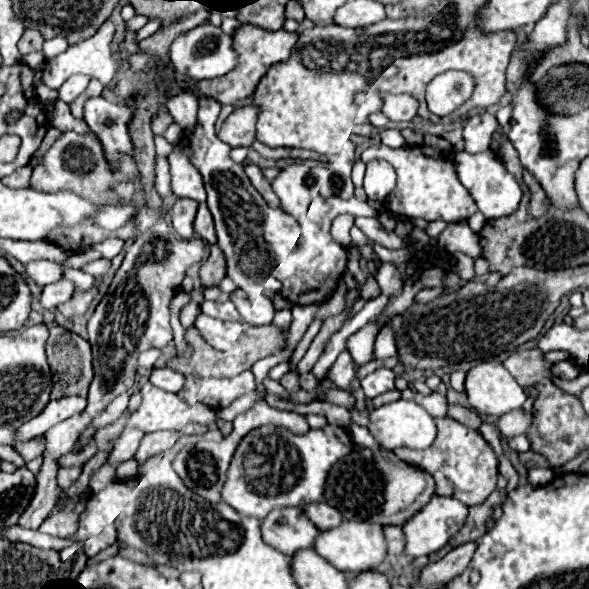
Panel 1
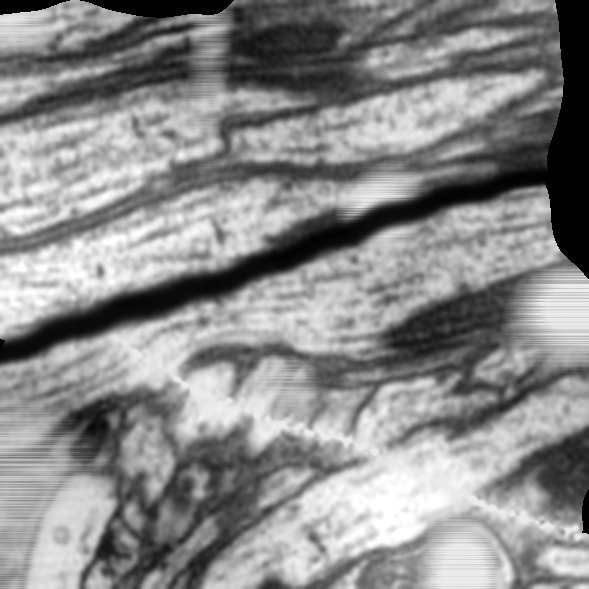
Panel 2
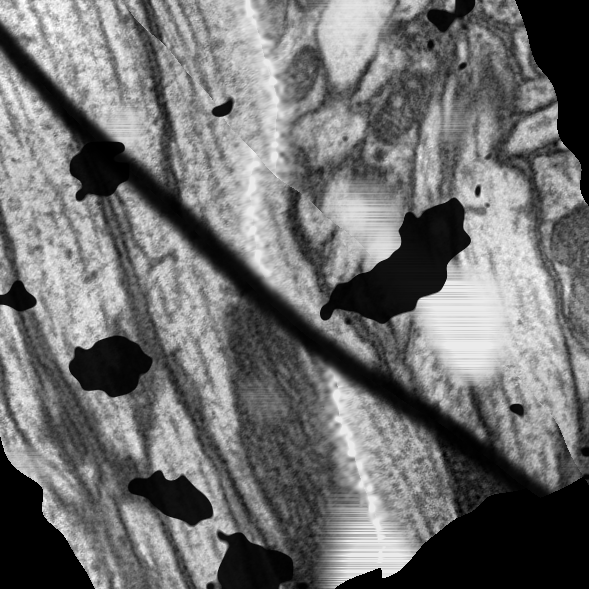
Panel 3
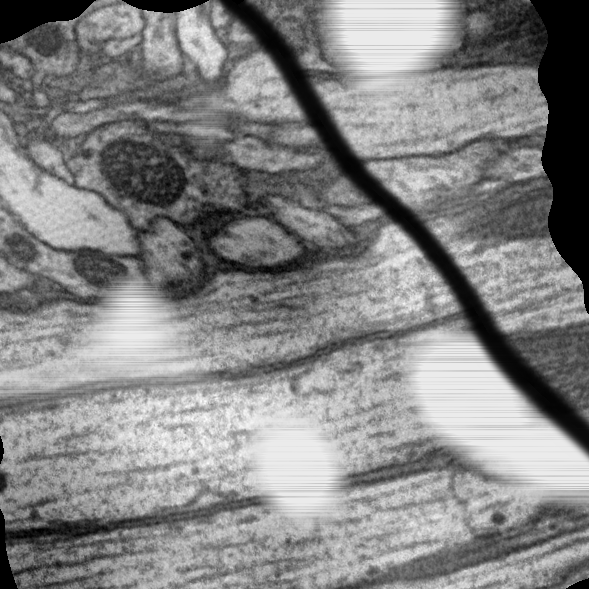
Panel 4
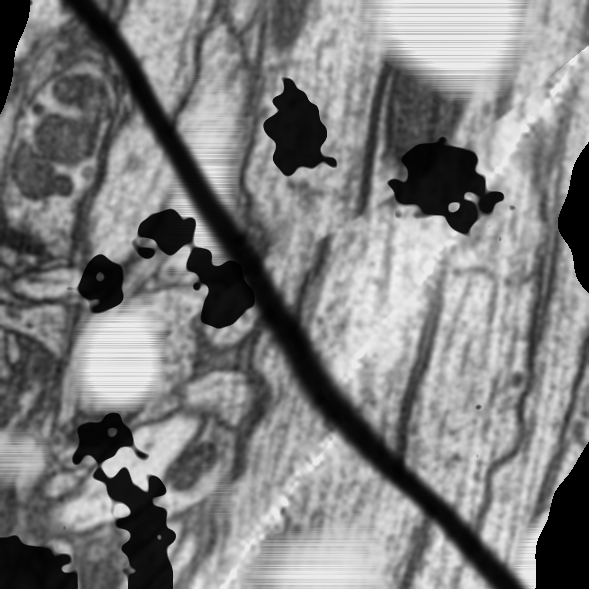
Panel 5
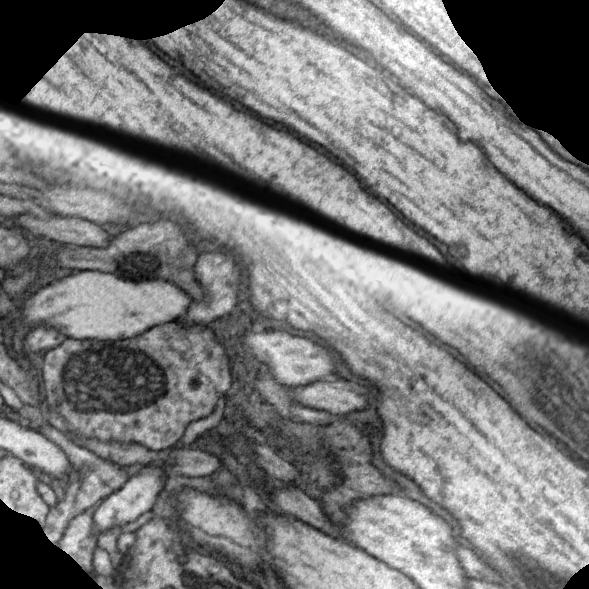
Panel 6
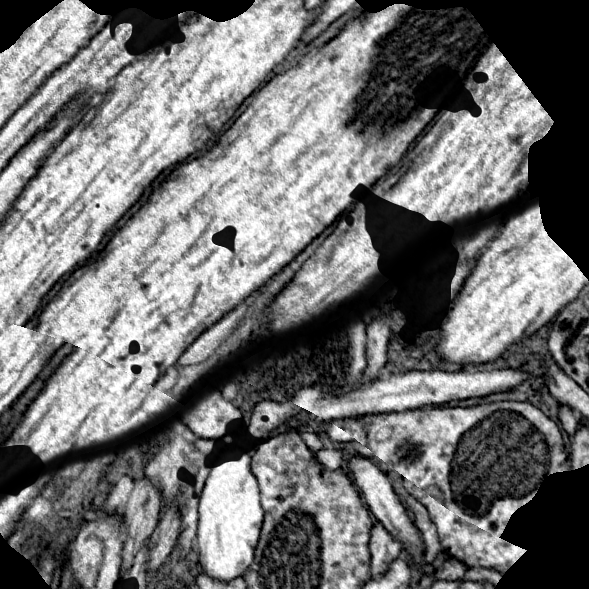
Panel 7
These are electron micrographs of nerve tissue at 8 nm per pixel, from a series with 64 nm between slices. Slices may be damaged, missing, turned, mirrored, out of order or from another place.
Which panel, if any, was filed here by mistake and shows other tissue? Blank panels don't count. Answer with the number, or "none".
1

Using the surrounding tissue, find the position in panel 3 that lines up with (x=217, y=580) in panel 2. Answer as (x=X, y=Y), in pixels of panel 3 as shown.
(x=476, y=102)

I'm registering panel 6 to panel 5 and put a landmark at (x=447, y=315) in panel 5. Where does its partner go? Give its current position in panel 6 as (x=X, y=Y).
(x=467, y=259)

